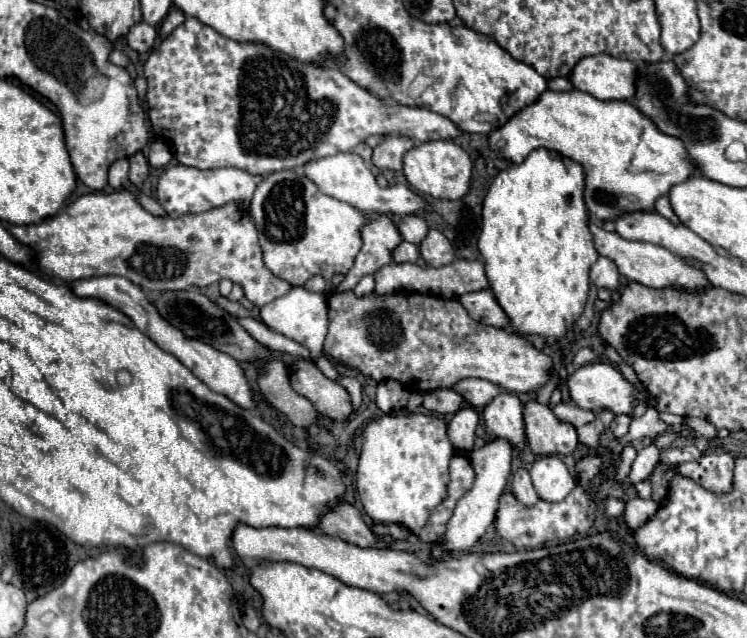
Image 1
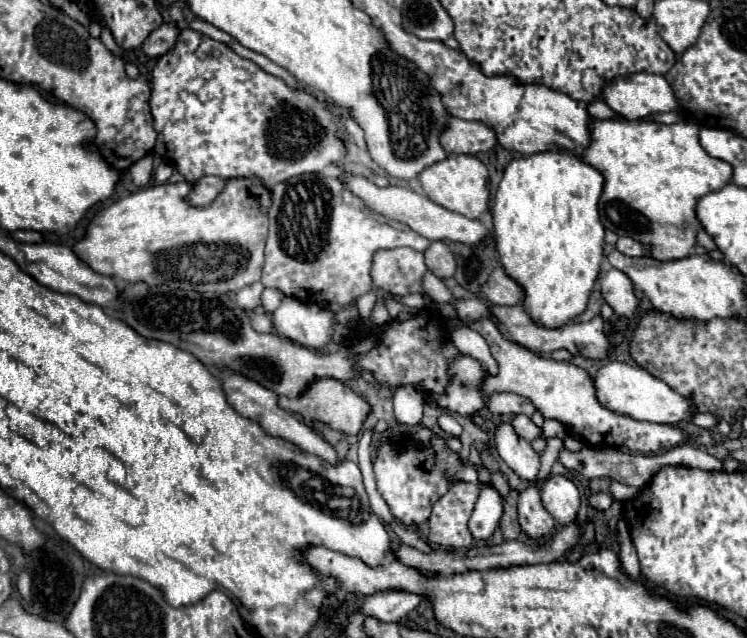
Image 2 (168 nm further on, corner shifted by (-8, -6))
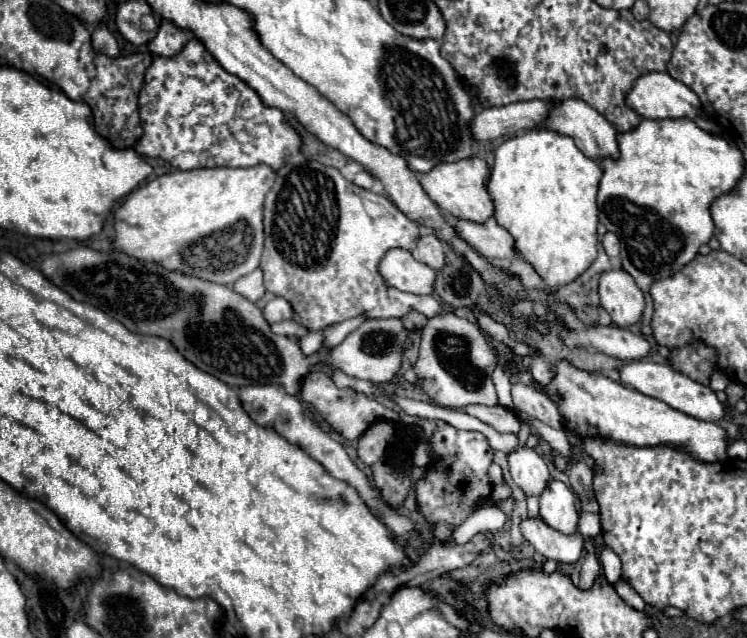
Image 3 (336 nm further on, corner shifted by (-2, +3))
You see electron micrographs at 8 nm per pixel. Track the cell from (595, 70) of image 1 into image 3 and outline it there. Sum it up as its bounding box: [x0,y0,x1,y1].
[627,73,717,133]

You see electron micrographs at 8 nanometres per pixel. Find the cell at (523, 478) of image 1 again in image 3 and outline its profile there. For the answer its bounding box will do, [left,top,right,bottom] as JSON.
[521,519,583,565]

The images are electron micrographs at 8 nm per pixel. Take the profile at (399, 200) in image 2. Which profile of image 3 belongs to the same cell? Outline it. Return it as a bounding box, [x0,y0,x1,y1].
[455,217,519,259]

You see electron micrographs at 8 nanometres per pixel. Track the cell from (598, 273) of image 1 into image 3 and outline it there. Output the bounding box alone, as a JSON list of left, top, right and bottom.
[599,271,645,325]

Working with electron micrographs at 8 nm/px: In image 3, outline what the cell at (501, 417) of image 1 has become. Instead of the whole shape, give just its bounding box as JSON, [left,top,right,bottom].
[509,447,551,497]

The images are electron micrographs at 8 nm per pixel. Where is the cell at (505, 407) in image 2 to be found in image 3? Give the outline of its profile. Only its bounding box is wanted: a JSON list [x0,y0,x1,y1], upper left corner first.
[513,385,563,429]

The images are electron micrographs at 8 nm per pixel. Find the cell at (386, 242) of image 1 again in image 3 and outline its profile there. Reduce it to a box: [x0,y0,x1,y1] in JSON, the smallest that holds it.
[381,249,435,295]

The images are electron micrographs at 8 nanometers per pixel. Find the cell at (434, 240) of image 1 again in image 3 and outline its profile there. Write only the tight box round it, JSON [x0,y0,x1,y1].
[413,233,445,269]

